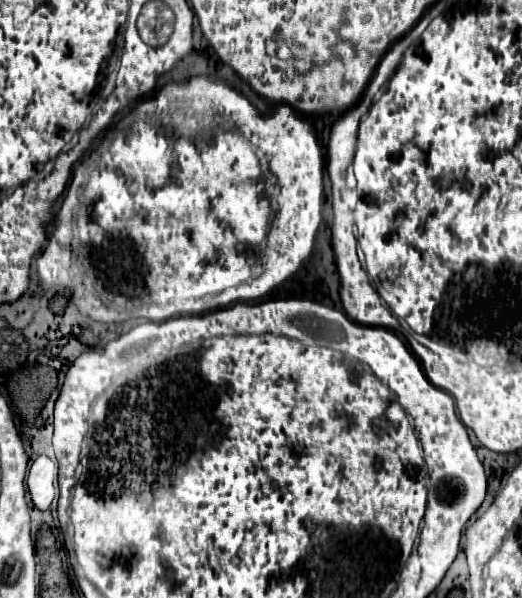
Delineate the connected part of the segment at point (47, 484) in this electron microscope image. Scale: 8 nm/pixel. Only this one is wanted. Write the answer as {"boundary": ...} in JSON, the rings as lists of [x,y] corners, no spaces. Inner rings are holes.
{"boundary":[[[47,455],[37,457],[29,467],[27,489],[35,509],[47,511],[51,507],[51,501],[55,497],[55,485],[53,485],[55,475],[57,475],[57,463]]]}

